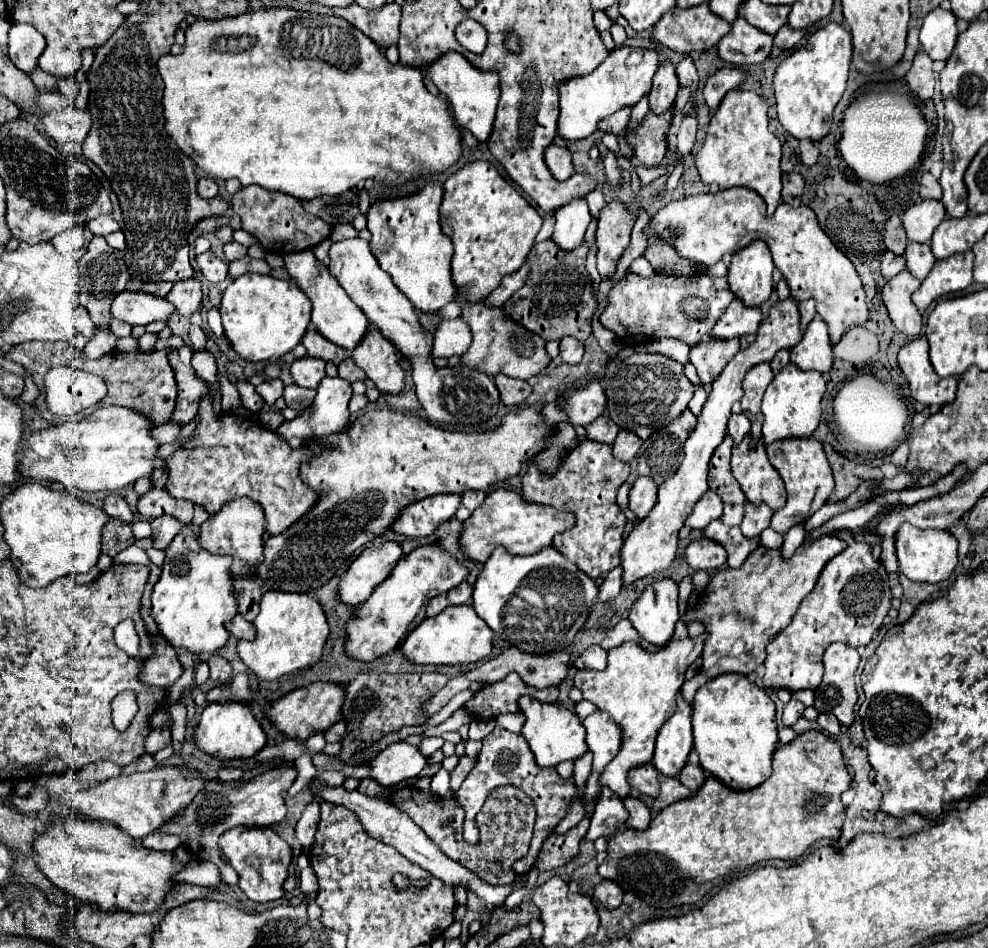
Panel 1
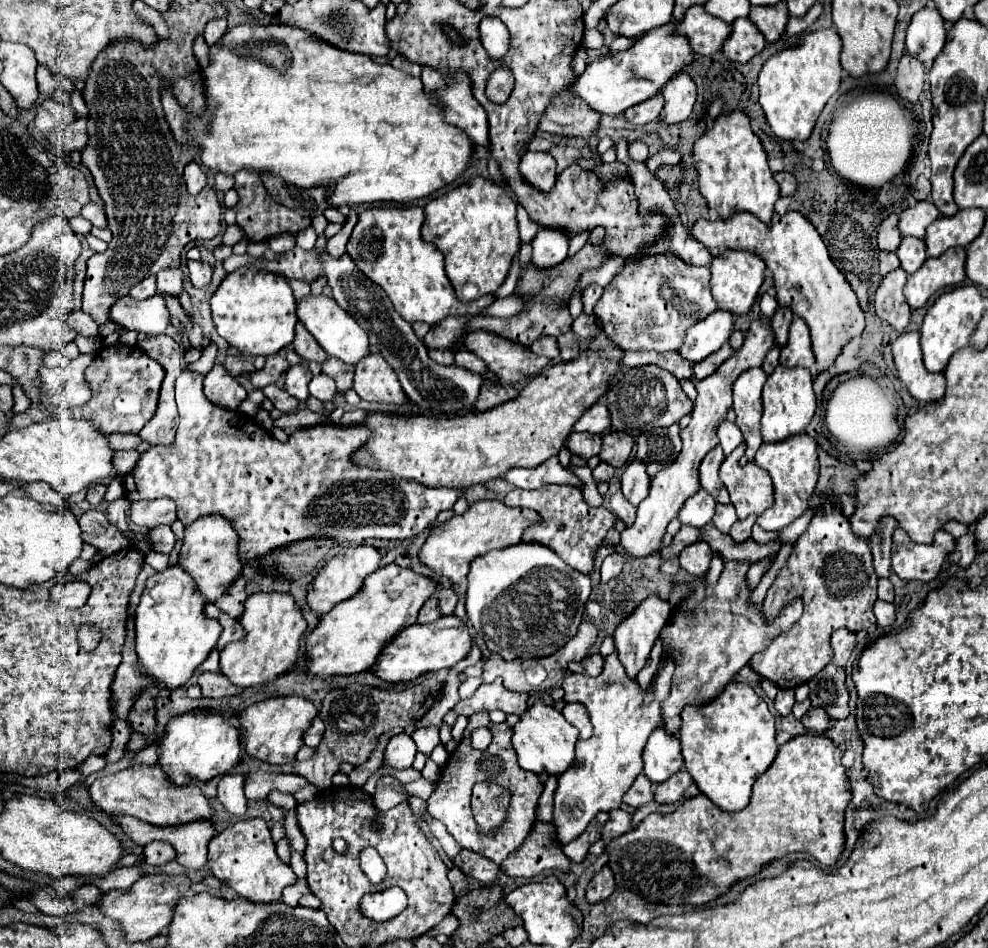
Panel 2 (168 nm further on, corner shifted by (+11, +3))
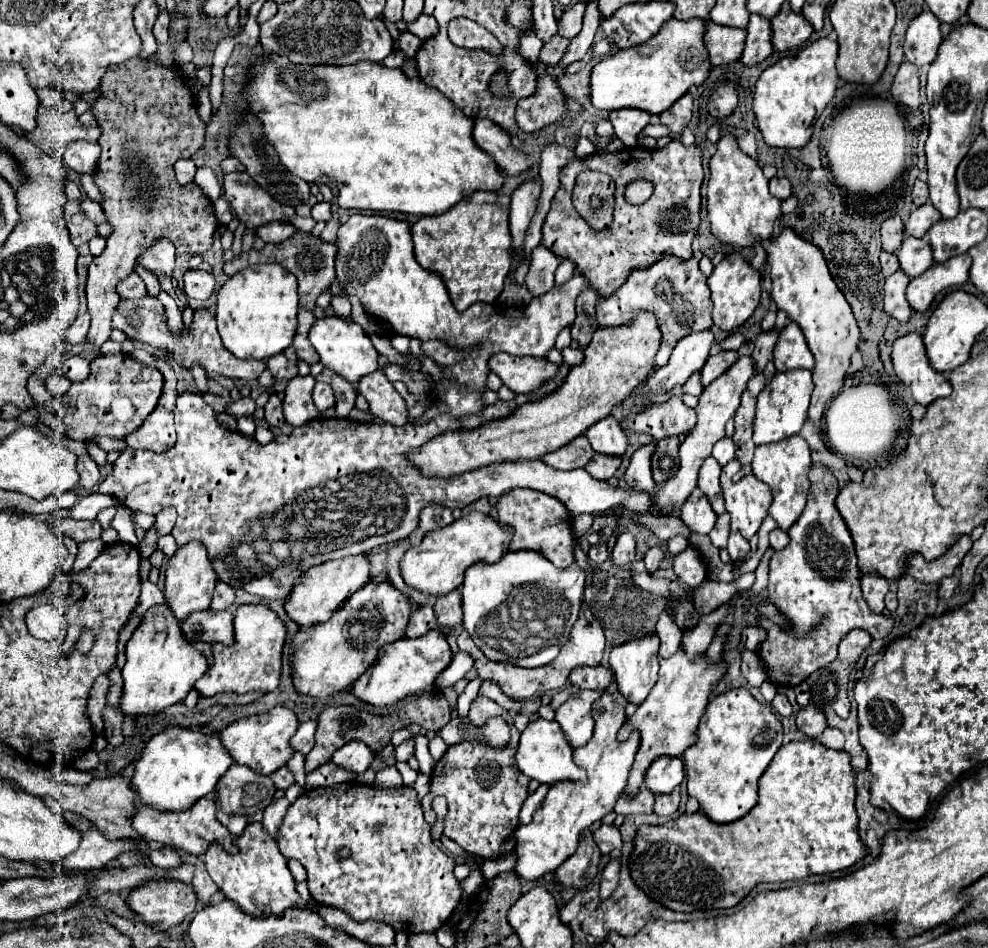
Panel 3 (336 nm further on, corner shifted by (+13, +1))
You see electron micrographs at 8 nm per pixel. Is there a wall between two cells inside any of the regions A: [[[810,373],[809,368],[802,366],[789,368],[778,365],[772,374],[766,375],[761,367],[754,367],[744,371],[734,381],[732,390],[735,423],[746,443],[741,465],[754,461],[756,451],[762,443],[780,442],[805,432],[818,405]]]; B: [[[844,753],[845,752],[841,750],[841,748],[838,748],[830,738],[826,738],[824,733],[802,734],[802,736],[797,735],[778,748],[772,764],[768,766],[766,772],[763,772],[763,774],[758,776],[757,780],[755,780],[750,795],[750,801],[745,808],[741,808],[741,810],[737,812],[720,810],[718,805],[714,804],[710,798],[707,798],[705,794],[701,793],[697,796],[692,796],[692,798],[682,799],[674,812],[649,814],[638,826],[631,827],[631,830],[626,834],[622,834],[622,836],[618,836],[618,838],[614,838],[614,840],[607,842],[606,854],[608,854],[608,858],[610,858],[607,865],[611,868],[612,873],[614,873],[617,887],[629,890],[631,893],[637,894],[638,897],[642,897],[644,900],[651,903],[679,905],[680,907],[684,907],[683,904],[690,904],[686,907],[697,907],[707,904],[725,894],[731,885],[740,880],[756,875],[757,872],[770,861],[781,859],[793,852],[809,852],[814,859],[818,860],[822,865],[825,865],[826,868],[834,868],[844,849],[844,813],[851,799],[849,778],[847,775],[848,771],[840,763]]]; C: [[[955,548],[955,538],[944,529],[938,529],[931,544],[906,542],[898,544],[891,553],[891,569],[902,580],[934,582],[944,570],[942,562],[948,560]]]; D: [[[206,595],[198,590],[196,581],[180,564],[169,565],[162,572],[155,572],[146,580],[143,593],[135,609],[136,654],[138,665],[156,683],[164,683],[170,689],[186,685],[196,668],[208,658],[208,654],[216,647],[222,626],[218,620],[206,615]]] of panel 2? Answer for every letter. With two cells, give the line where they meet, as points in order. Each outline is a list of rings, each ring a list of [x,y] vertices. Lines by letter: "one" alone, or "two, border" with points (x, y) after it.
A: two, border (767, 375), (760, 392), (761, 416), (758, 422), (758, 432), (763, 442)
B: one
C: one
D: one

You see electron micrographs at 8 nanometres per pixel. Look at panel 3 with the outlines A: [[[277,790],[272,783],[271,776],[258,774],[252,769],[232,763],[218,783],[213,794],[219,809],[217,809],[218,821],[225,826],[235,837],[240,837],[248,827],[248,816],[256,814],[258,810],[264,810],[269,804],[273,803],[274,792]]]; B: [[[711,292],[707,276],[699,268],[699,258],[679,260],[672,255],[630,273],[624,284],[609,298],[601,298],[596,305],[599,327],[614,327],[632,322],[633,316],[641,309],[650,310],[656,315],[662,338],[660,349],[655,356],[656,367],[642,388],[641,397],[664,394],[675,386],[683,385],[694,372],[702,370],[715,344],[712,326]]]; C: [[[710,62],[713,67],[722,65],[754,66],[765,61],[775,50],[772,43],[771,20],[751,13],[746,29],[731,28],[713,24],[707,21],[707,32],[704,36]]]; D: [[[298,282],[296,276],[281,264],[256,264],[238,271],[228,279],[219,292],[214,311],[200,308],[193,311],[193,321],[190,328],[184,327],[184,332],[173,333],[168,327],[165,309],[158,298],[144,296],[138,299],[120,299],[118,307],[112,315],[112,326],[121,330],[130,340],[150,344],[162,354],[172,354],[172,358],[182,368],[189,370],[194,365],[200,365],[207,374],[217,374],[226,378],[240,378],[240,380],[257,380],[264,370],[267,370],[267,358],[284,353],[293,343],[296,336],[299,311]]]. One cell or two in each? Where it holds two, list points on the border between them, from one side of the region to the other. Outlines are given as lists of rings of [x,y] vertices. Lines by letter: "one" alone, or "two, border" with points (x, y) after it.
A: two, border (219, 808), (226, 813), (242, 814), (246, 817)
B: two, border (710, 329), (694, 331), (686, 335), (673, 348), (667, 362), (656, 367)
C: two, border (746, 29), (744, 46), (740, 63)
D: two, border (214, 311), (216, 328), (223, 345), (237, 357), (258, 359), (265, 362)

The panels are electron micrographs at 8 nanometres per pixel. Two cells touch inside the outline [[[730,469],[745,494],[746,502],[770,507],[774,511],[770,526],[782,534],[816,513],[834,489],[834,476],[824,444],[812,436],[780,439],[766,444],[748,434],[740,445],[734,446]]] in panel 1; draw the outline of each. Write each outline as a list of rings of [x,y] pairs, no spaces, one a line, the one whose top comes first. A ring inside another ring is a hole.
[[[748,434],[740,445],[734,446],[730,469],[733,478],[741,487],[745,494],[746,502],[753,506],[766,505],[772,511],[778,511],[787,502],[787,493],[784,481],[779,472],[771,465],[766,455],[766,443],[763,440],[755,440],[751,434]]]
[[[815,437],[780,439],[766,444],[766,455],[781,475],[787,493],[787,502],[774,511],[770,526],[777,533],[786,534],[789,529],[804,523],[812,513],[816,513],[834,489],[834,476],[827,460],[824,444]]]

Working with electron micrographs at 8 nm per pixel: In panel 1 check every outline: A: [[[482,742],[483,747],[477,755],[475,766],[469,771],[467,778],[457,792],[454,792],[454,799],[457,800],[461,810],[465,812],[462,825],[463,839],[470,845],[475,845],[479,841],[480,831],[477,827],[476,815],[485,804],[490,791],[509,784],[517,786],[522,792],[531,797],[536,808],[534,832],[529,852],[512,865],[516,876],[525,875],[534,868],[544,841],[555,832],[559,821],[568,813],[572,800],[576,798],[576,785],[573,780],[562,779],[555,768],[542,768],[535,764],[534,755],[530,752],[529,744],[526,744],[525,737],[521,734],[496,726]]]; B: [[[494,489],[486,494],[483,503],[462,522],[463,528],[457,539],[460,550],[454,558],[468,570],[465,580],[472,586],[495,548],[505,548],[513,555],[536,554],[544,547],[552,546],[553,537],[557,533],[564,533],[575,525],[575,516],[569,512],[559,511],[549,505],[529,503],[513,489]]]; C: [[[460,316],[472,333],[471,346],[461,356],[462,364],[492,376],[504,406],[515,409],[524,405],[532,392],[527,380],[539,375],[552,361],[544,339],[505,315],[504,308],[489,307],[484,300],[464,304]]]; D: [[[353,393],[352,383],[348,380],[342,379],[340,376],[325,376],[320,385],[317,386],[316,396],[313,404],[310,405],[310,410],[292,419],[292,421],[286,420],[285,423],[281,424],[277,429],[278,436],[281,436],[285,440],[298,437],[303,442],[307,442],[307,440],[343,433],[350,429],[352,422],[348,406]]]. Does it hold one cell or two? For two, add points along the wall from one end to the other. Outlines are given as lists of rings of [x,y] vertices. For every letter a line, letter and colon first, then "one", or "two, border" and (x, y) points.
A: one
B: two, border (459, 551), (475, 562), (483, 564)
C: two, border (492, 376), (497, 372), (501, 372), (507, 376), (526, 380)
D: one

